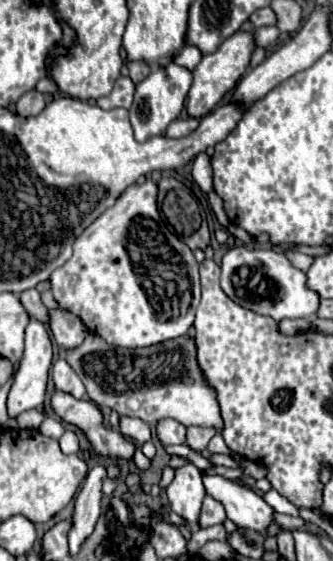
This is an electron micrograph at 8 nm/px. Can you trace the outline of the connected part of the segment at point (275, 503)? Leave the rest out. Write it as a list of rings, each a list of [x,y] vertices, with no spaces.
[[[271,489],[269,493],[263,495],[263,499],[277,511],[277,513],[285,513],[285,515],[293,515],[293,517],[299,517],[299,509],[295,505],[291,505],[285,497],[281,497],[275,489]]]

